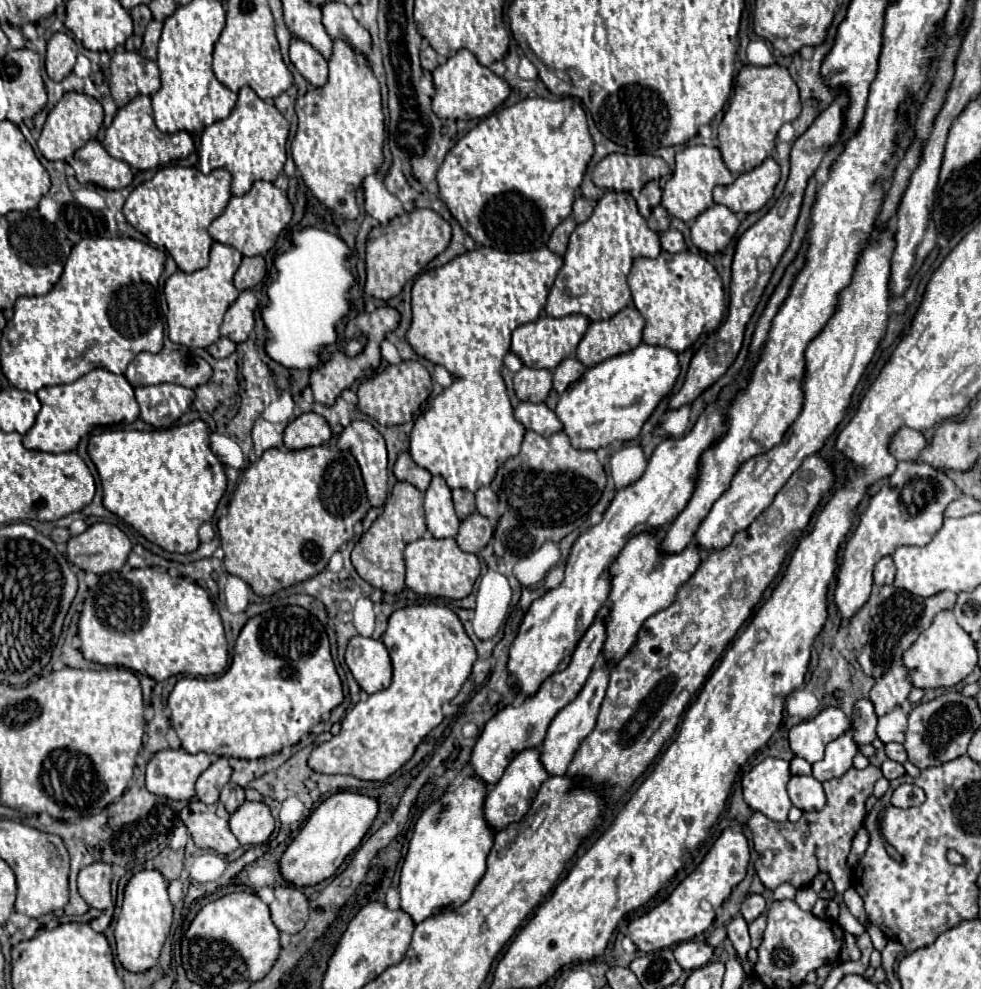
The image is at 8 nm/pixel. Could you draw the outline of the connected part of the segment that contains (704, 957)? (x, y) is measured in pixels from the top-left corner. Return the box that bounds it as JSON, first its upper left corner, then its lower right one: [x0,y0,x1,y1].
[673,941,715,971]

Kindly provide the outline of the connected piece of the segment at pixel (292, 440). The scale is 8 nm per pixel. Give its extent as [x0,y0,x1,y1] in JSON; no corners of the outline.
[283,411,331,449]

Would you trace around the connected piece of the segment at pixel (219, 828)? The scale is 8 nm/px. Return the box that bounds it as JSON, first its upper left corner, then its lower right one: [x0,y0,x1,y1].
[181,801,239,853]

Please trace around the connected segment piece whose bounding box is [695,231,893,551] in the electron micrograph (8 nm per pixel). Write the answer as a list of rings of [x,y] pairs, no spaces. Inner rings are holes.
[[[875,233],[863,249],[853,281],[839,295],[839,307],[827,321],[823,331],[809,343],[805,351],[803,377],[803,409],[793,425],[785,431],[783,441],[771,451],[747,459],[735,473],[729,489],[713,503],[709,515],[699,525],[695,539],[705,551],[719,551],[731,543],[737,531],[747,529],[775,499],[777,491],[799,469],[805,457],[817,453],[841,423],[851,395],[865,373],[881,337],[885,335],[889,317],[889,269],[893,255],[893,233]]]

